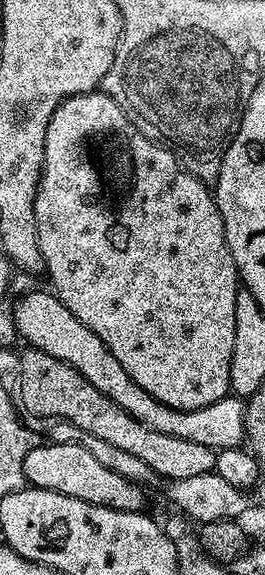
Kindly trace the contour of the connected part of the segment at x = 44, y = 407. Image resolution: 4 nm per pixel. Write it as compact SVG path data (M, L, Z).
M28 347L19 352L21 358L21 394L18 399L29 411L39 418L58 418L81 426L89 434L102 438L113 446L141 458L145 466L155 471L156 477L164 481L194 478L215 470L216 449L201 446L198 442L185 442L185 438L173 438L169 434L157 434L149 430L137 418L125 414L121 406L109 402L101 390L97 390L71 364L61 362L41 350Z

